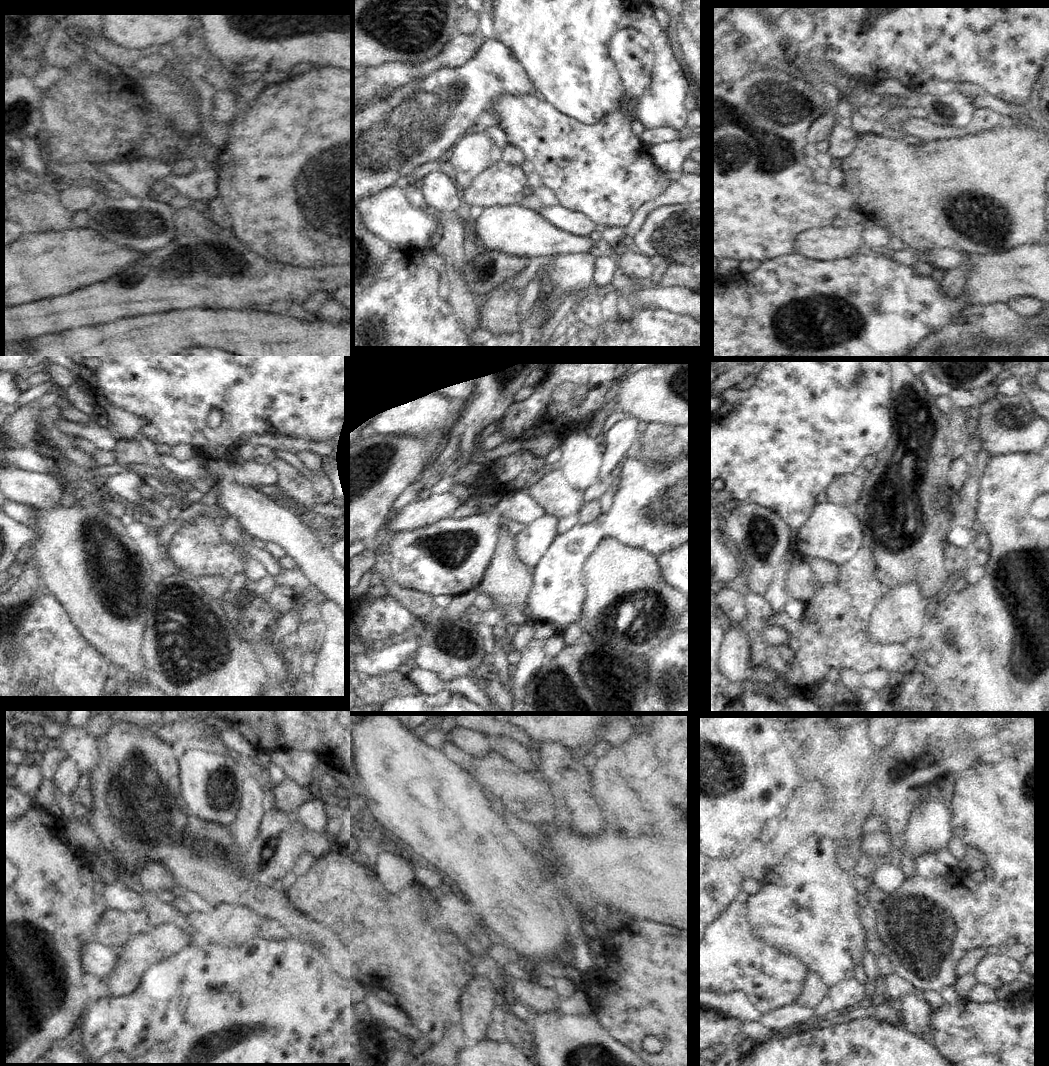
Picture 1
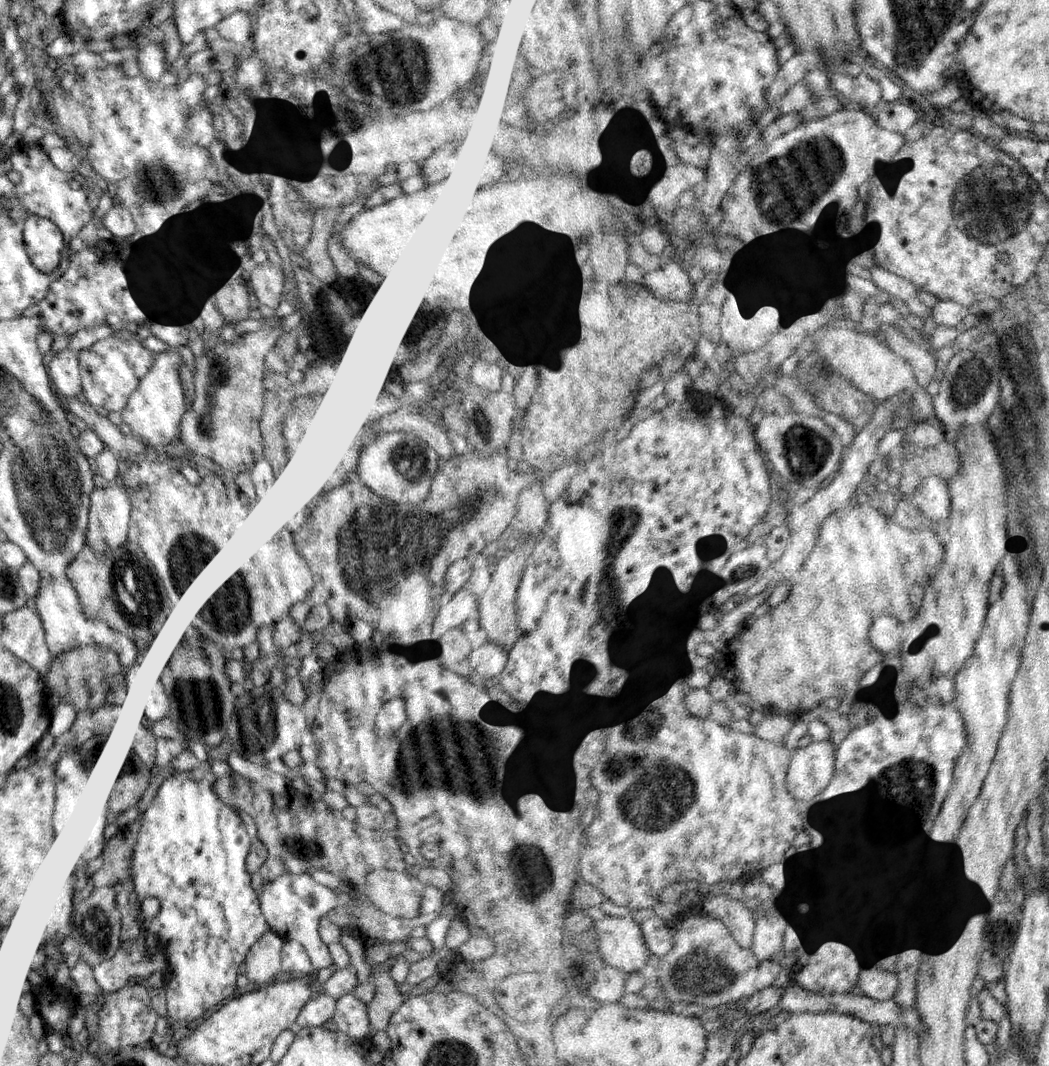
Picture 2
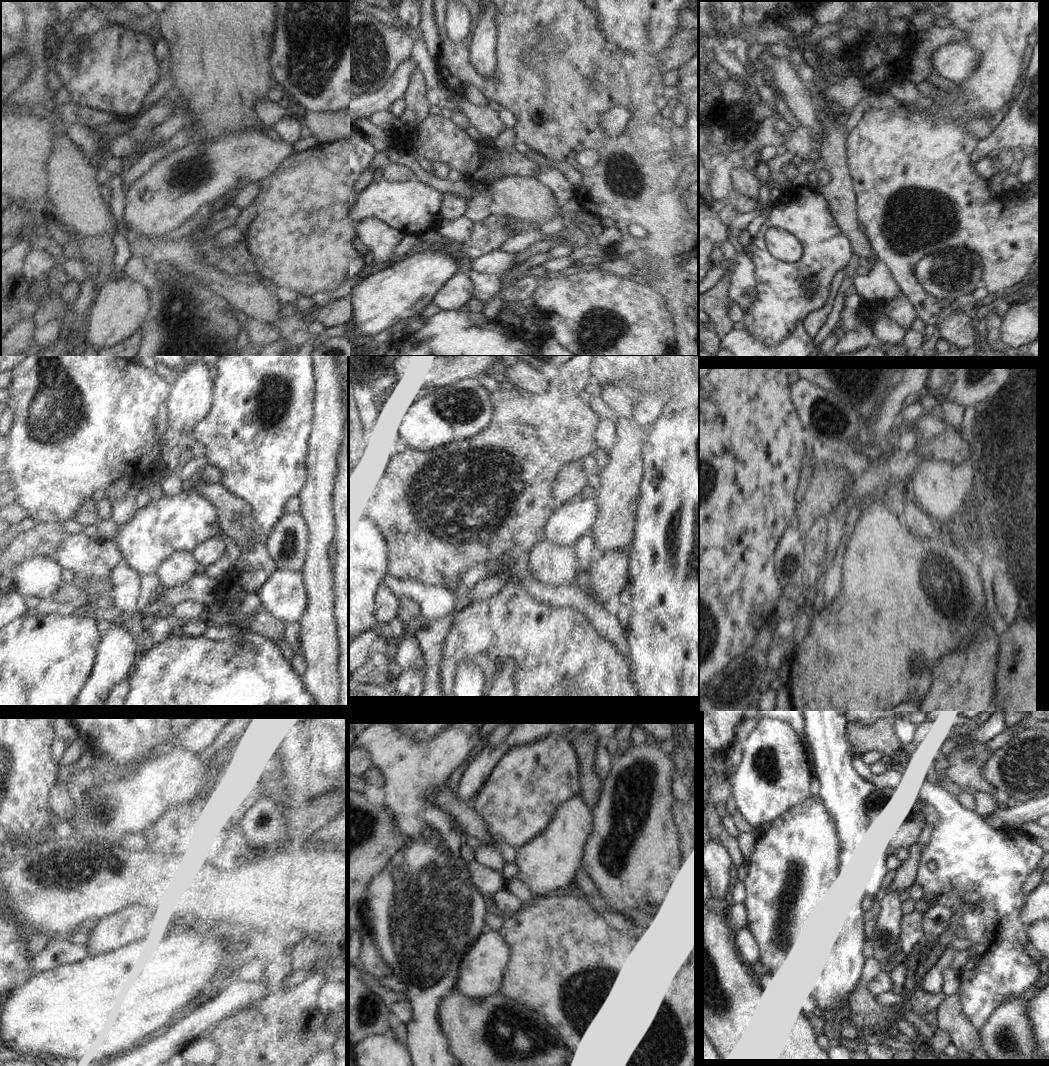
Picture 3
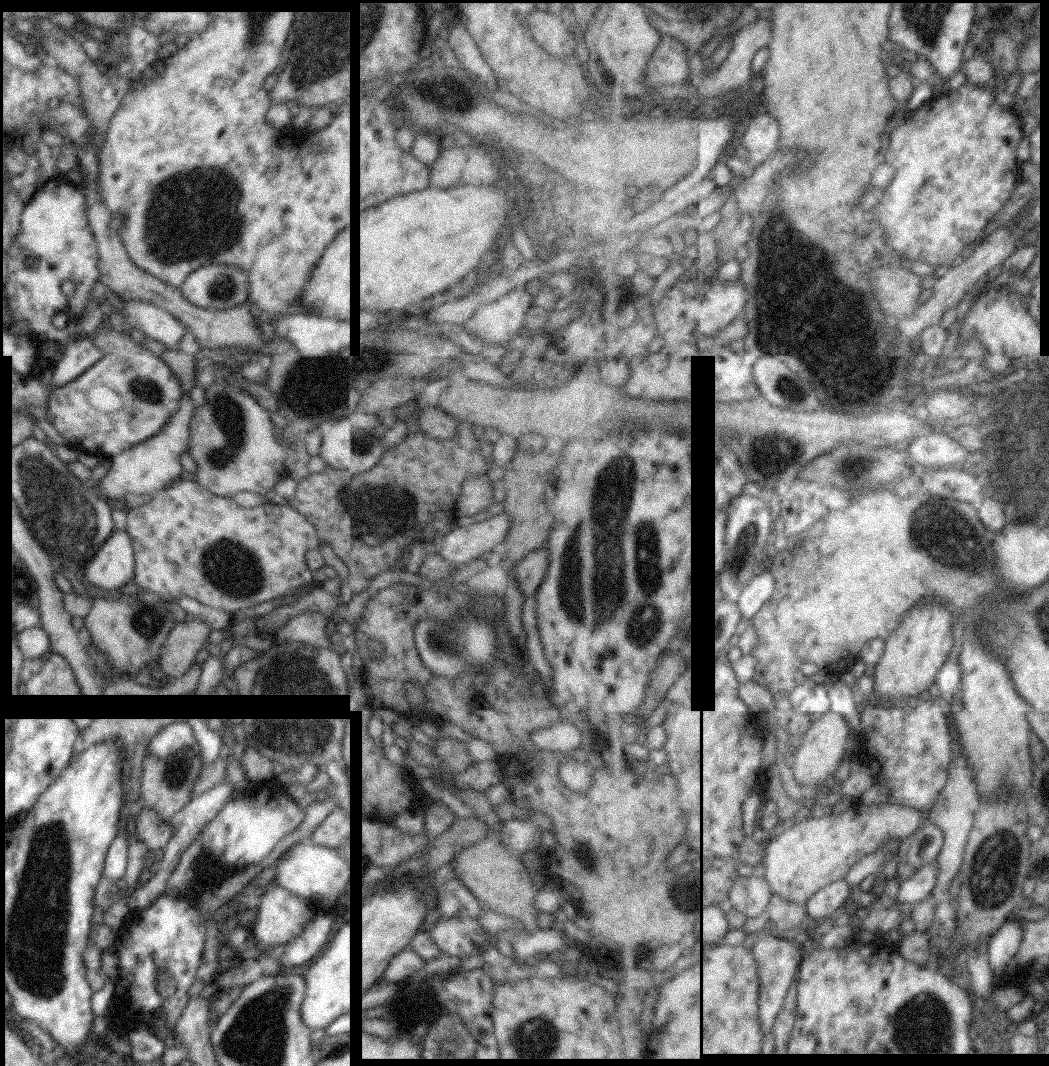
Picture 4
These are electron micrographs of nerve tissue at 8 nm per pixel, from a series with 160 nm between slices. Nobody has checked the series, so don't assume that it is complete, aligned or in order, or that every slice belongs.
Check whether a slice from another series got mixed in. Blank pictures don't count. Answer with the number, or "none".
none

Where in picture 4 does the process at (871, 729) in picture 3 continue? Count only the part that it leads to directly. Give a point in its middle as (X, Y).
(179, 654)

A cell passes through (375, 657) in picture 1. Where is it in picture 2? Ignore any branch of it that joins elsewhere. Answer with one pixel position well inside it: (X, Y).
(73, 788)

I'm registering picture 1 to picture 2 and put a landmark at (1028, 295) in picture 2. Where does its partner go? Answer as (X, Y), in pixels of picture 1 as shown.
(262, 261)

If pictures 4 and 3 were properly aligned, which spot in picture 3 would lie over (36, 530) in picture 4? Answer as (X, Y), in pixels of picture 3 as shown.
(400, 935)

